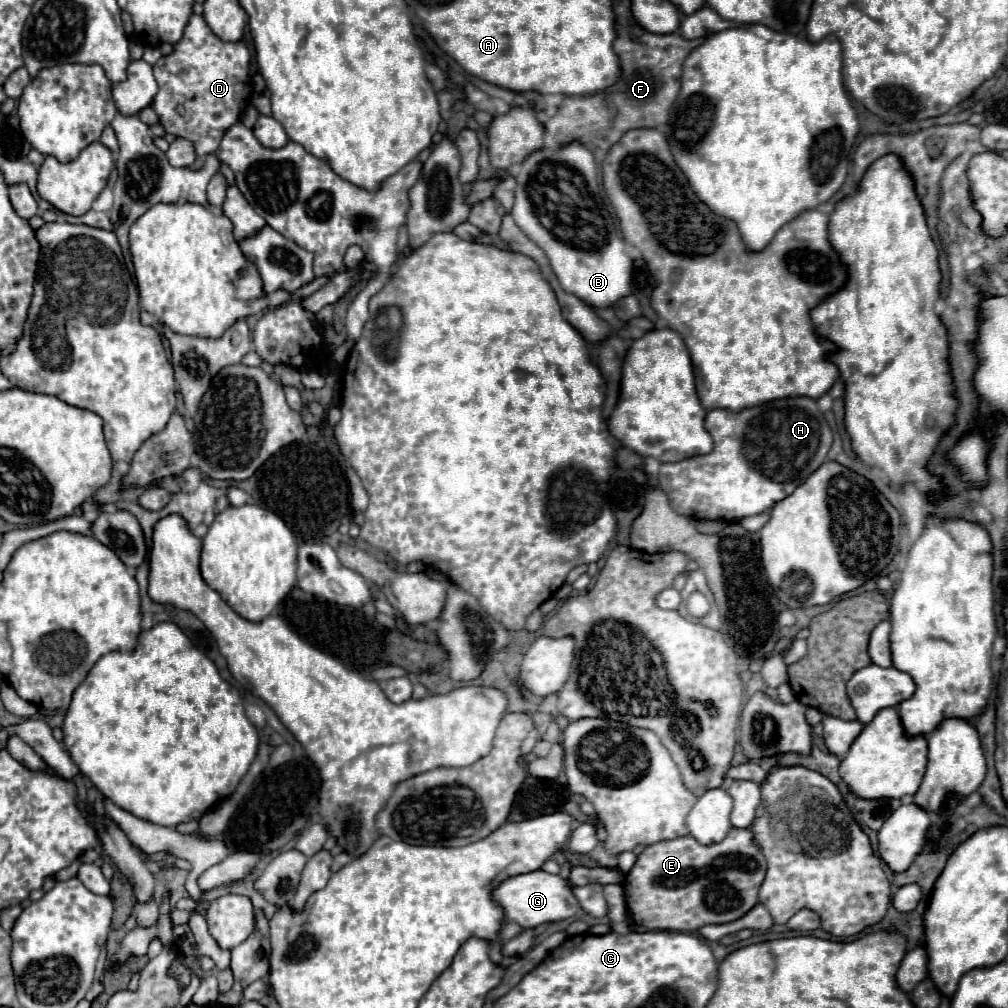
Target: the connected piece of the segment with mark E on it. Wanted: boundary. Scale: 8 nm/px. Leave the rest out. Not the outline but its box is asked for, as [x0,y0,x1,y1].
[624,828,766,932]

